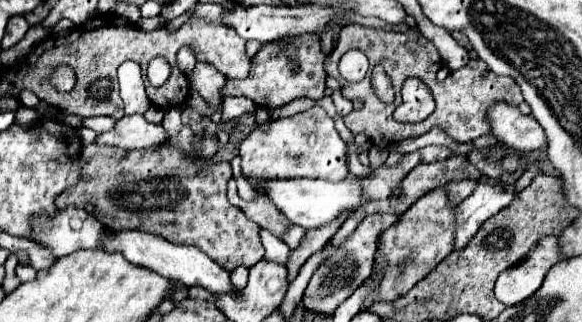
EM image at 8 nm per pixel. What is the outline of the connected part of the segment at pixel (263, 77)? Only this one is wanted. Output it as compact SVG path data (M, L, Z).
M300 34L284 42L268 42L262 44L262 48L252 58L250 76L244 80L228 78L220 92L222 96L246 96L264 108L276 108L300 96L318 100L324 96L324 88L326 88L324 58L326 52L320 46L318 34Z

